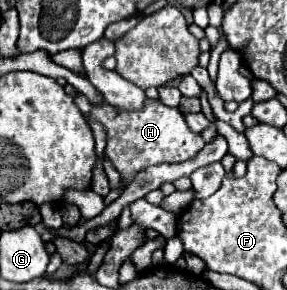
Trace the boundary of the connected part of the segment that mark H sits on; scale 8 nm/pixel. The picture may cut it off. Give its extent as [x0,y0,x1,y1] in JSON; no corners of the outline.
[85,98,205,182]

